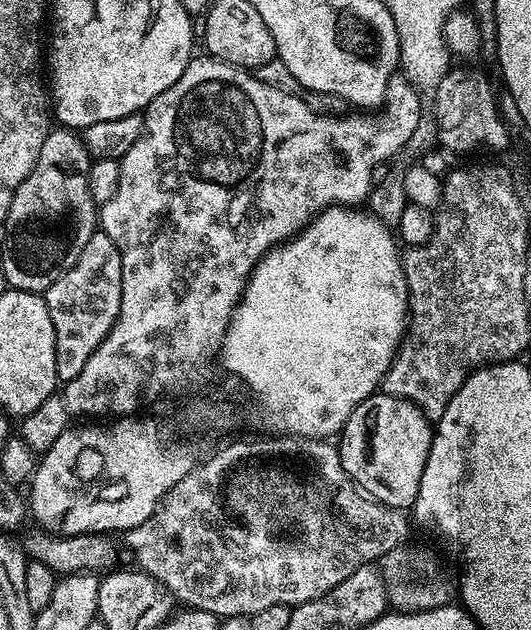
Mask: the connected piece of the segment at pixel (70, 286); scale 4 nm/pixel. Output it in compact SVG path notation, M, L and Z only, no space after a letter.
M100 229L83 245L79 261L51 284L43 293L47 313L51 313L51 325L55 325L55 373L58 384L64 385L75 381L87 365L91 353L107 337L119 317L121 304L121 258L119 249L111 237Z

